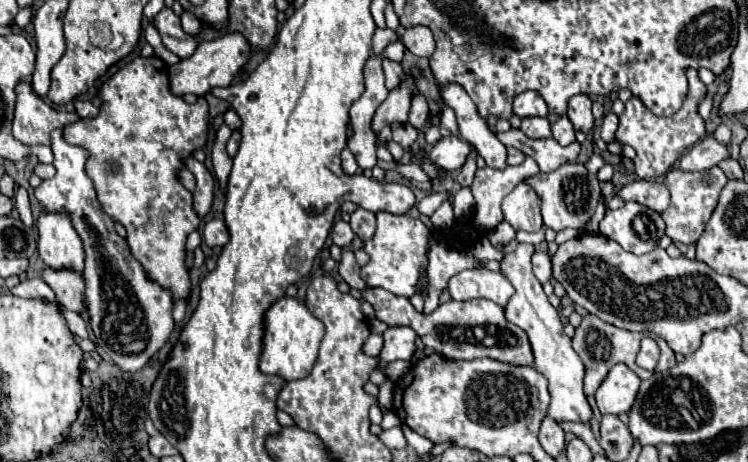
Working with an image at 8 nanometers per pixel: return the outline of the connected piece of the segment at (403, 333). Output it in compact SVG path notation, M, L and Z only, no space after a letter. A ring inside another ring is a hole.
M388 327L382 337L384 337L384 345L378 355L378 369L382 371L384 367L388 367L388 363L398 359L410 359L416 351L414 347L416 333L410 327Z

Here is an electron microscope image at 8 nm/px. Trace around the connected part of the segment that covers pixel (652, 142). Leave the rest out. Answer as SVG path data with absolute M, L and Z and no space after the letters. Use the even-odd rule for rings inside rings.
M688 69L688 83L690 85L688 85L688 95L684 99L684 105L672 117L658 117L658 115L650 113L636 97L632 97L626 103L626 111L620 115L616 141L634 147L634 151L636 151L634 165L636 165L636 175L640 179L656 179L656 177L664 175L690 145L694 145L696 141L700 141L706 135L704 119L698 113L698 103L706 95L706 85L698 79L696 69Z

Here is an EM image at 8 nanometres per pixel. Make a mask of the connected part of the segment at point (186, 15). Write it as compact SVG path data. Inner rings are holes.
M182 11L180 19L182 19L182 27L184 27L184 31L186 31L186 33L196 35L196 33L200 31L200 19L198 19L196 15L192 15L190 11Z

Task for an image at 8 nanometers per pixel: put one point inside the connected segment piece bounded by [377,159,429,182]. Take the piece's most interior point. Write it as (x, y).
(410, 171)

